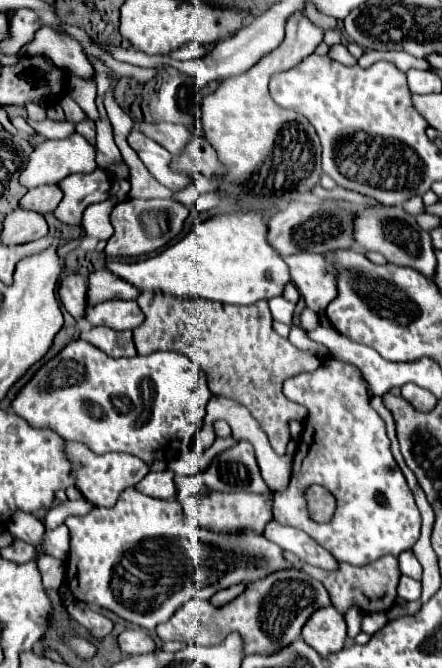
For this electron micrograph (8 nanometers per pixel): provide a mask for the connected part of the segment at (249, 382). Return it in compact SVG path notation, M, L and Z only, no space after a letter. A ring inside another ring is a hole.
M140 294L136 302L144 312L144 322L136 326L136 352L146 356L156 350L170 350L188 356L208 376L210 392L244 404L266 432L274 452L282 456L290 440L288 422L302 420L308 414L300 404L282 396L282 384L290 376L314 372L320 366L320 358L298 350L272 330L268 302L260 300L250 306L208 300L180 302L162 294Z

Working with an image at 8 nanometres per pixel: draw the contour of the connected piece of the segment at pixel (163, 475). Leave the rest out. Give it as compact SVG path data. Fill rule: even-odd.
M150 472L142 482L136 484L136 492L146 494L150 498L158 500L170 500L174 498L174 488L172 488L172 472Z

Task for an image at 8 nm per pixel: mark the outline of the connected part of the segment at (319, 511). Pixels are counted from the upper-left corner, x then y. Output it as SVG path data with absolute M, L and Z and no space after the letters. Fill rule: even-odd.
M308 486L304 490L304 498L312 522L326 522L332 516L334 500L332 494L328 494L328 490L324 490L322 486Z

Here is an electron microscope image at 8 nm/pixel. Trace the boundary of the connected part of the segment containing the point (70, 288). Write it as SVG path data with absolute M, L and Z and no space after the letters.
M68 274L60 282L58 296L62 306L76 318L80 320L86 310L86 280L80 274Z

